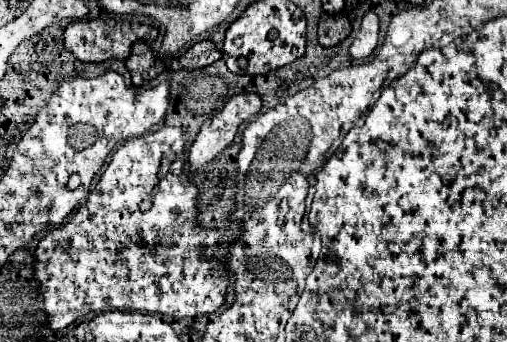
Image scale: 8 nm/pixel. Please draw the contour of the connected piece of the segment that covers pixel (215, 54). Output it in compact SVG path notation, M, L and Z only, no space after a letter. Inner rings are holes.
M199 41L191 49L175 57L171 63L171 69L199 69L219 61L221 57L223 53L211 41Z

